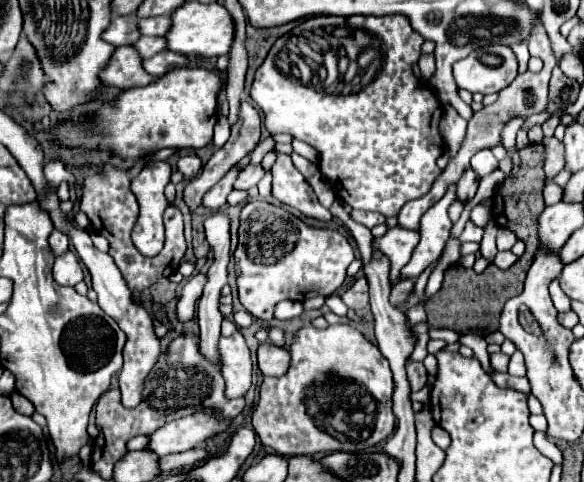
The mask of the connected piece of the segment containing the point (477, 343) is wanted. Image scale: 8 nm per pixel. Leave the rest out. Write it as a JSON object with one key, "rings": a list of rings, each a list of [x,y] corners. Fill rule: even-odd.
{"rings":[[[470,333],[461,335],[459,337],[461,345],[465,345],[471,348],[474,352],[474,356],[480,361],[483,369],[489,372],[491,369],[489,353],[487,352],[487,342],[484,337]]]}

